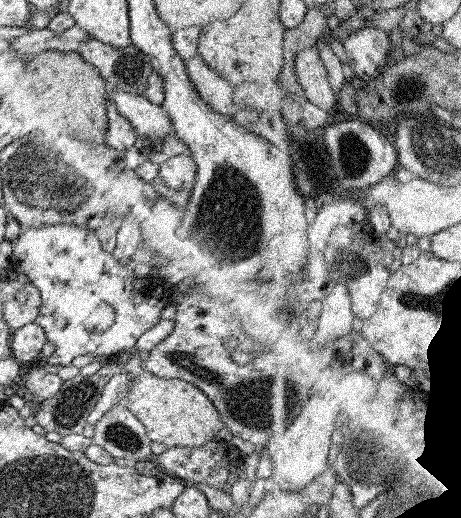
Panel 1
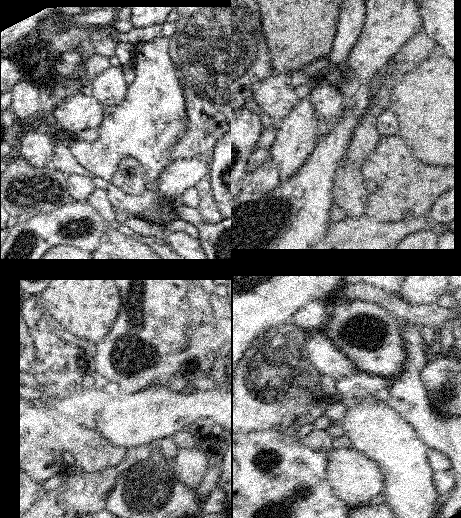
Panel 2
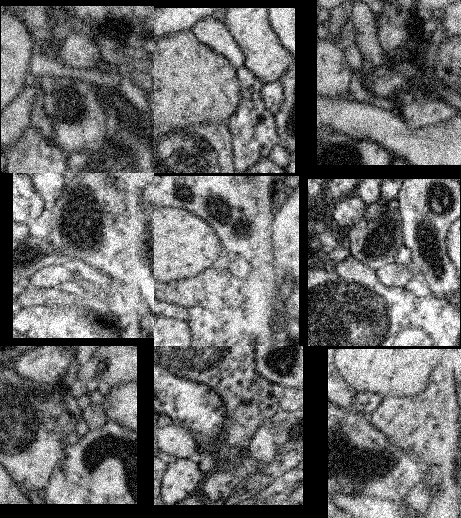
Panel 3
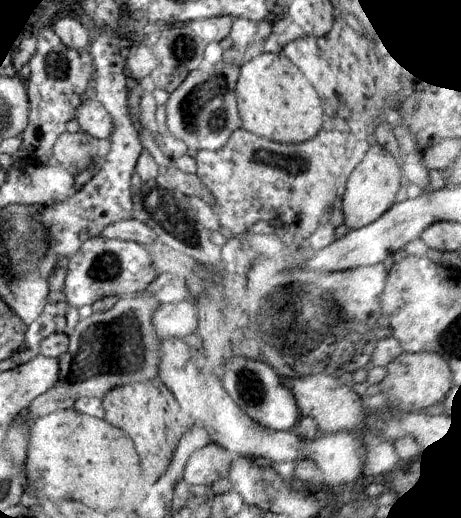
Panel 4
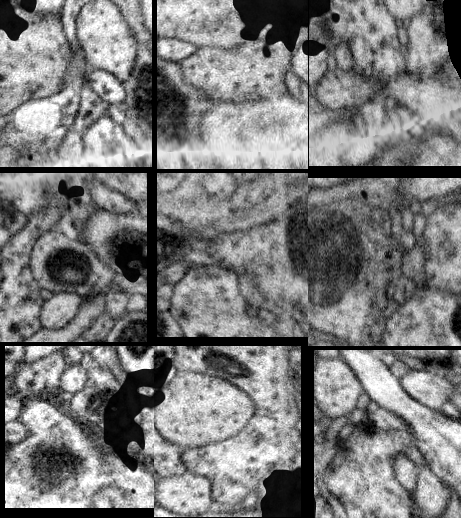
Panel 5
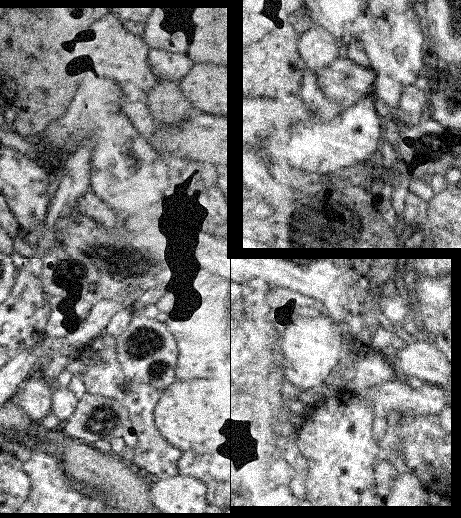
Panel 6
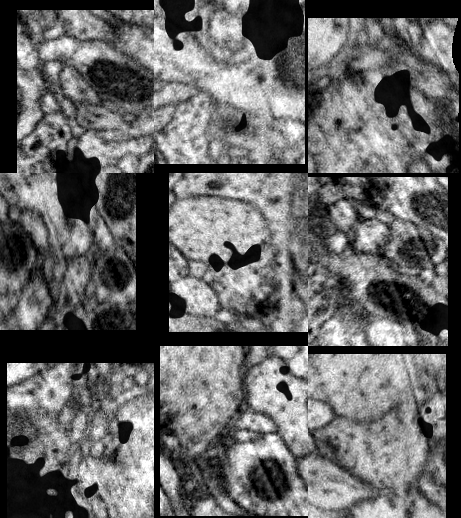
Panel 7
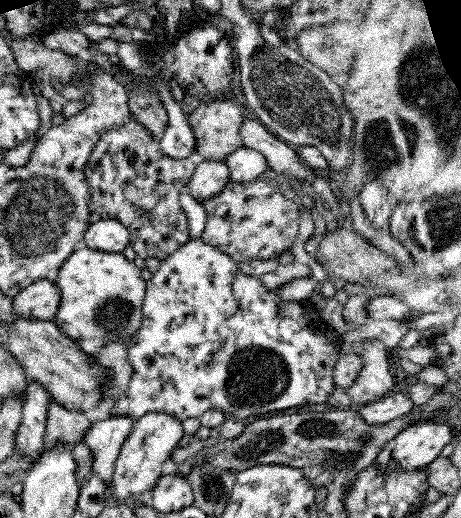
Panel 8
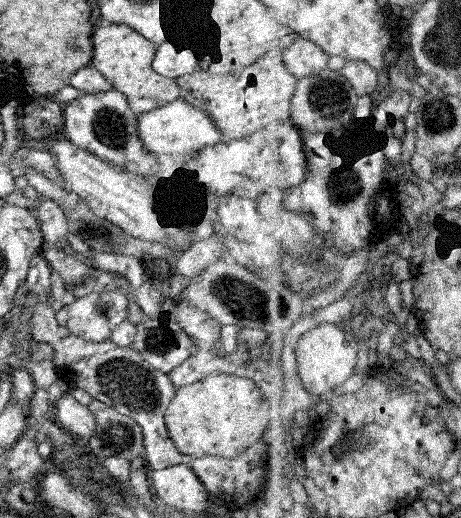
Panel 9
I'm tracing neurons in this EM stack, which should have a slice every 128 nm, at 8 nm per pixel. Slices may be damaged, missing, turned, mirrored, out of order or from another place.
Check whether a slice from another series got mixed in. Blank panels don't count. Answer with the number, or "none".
8

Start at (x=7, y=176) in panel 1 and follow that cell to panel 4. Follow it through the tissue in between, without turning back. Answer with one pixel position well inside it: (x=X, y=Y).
(x=17, y=250)

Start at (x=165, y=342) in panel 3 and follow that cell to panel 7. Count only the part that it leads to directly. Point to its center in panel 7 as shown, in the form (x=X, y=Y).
(x=196, y=296)

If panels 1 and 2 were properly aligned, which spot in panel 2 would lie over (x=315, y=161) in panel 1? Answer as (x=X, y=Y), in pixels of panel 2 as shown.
(x=346, y=305)

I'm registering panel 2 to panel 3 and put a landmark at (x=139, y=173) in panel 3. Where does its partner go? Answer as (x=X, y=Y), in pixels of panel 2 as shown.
(x=323, y=285)

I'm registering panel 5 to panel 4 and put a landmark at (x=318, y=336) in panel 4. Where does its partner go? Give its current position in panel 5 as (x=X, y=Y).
(x=355, y=257)

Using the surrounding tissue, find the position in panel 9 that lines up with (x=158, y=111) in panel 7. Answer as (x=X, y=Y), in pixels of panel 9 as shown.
(x=166, y=289)

